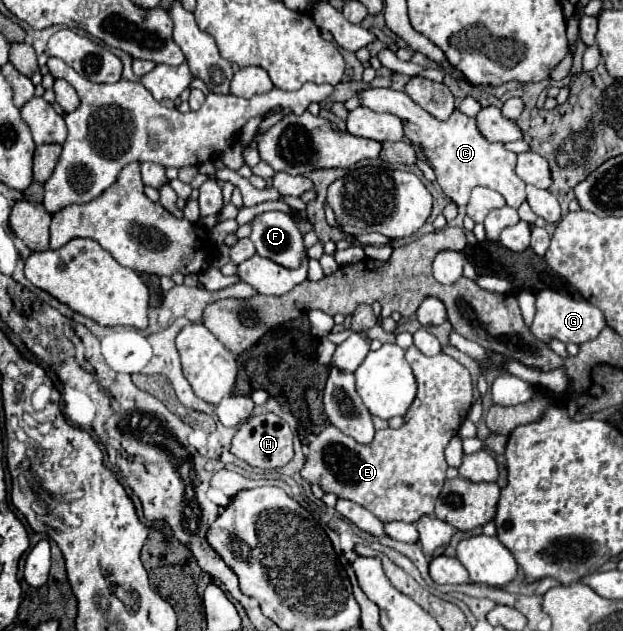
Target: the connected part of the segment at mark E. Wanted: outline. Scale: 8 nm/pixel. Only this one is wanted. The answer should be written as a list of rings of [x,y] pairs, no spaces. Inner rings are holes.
[[[415,346],[405,352],[405,358],[417,380],[417,396],[403,416],[403,426],[377,430],[373,442],[365,446],[331,424],[309,442],[309,456],[301,470],[309,484],[319,484],[323,492],[367,508],[381,522],[417,522],[421,516],[433,514],[435,500],[445,484],[443,450],[457,436],[473,404],[469,370],[455,358],[443,352],[429,358]]]

